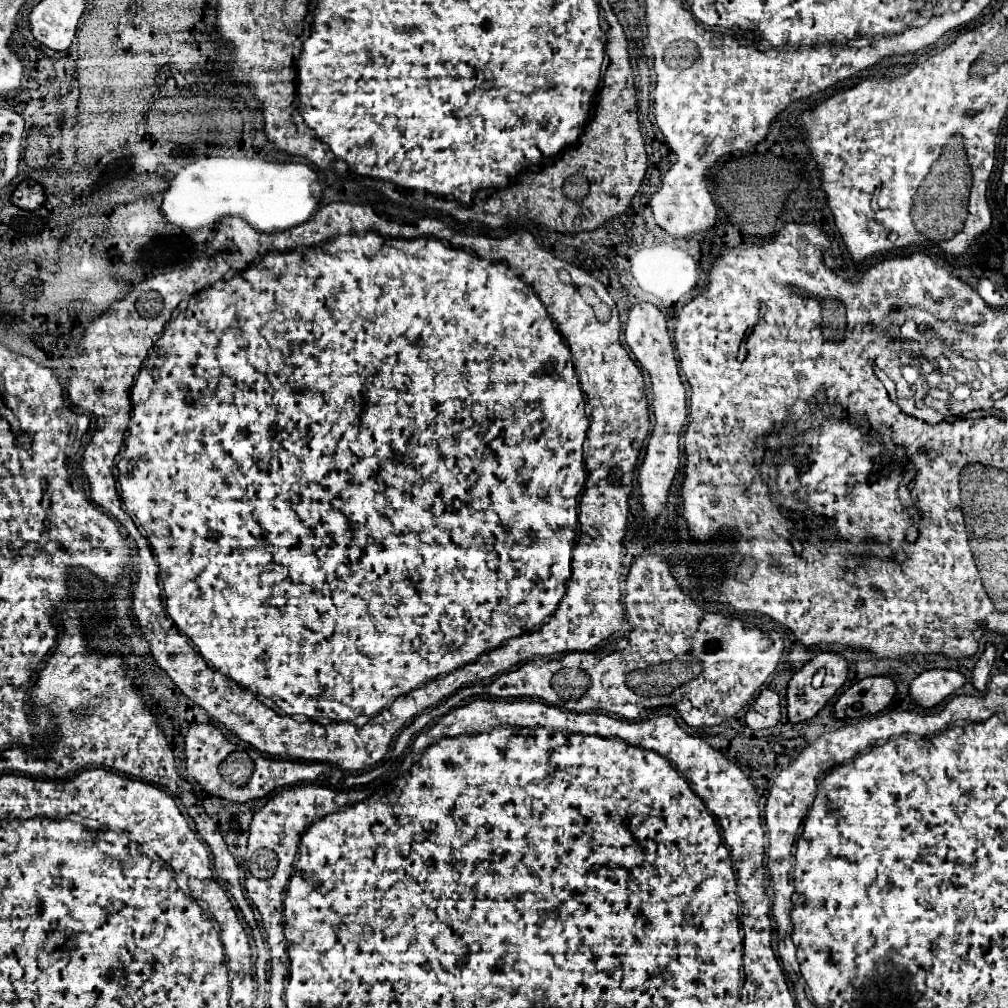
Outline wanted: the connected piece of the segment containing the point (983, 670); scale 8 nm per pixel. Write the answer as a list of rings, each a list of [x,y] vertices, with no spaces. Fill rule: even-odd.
[[[986,644],[984,654],[980,656],[980,660],[978,660],[976,666],[974,666],[974,672],[972,672],[972,684],[974,684],[974,688],[980,690],[980,692],[986,688],[988,674],[990,674],[992,662],[994,662],[994,656],[996,656],[996,648],[994,648],[992,644]]]

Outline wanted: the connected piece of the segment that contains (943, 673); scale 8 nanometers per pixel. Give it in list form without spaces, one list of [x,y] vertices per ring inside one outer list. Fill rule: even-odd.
[[[926,670],[910,684],[910,698],[920,708],[934,708],[952,696],[966,678],[954,670]]]

